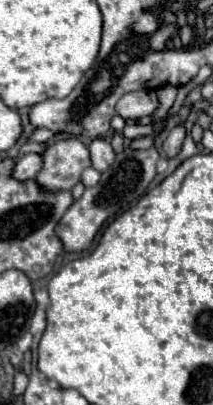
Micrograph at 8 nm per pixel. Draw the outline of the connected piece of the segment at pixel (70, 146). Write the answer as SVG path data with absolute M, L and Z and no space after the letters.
M61 139L45 149L43 169L35 177L43 191L71 191L79 179L81 171L91 167L91 159L87 161L87 147L79 139Z

